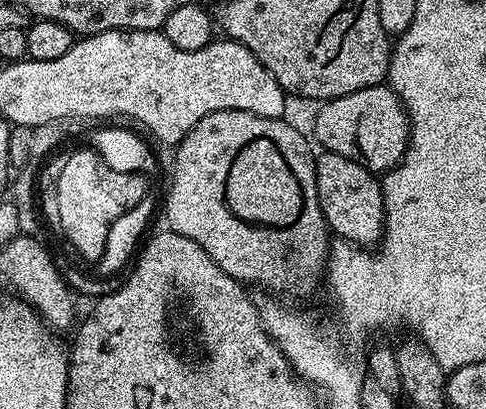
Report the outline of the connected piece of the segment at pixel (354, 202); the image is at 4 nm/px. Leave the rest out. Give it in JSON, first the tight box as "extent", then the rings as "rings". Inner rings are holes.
{"extent":[316,152,385,248],"rings":[[[327,152],[321,155],[316,158],[316,183],[319,207],[322,208],[329,229],[339,239],[349,241],[353,245],[362,248],[377,245],[383,239],[385,218],[381,179],[362,164],[346,156]]]}

